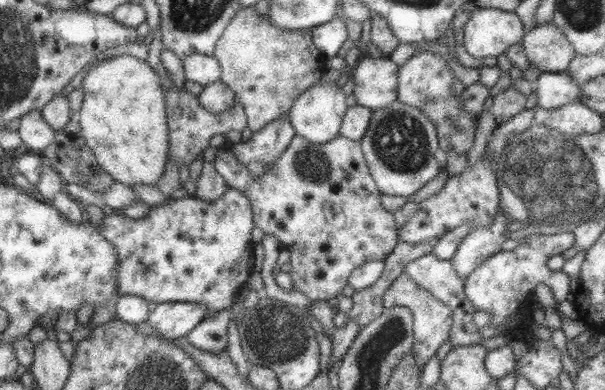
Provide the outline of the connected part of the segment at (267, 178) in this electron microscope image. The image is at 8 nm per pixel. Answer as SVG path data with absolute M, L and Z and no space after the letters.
M297 135L279 162L273 167L267 167L258 179L251 179L247 165L241 164L233 153L231 141L218 148L214 164L231 188L248 194L258 228L275 236L280 246L291 252L291 276L294 280L294 290L291 291L304 293L311 302L335 299L349 285L355 269L367 262L384 261L399 241L394 213L382 205L382 195L367 170L362 141L339 135L333 141L314 143Z

